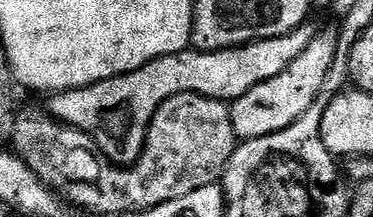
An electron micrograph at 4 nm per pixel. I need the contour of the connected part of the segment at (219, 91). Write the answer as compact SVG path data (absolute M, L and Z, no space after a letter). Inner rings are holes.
M306 23L297 29L292 29L287 35L252 41L230 49L216 49L213 53L186 51L175 55L163 55L135 71L127 71L123 75L115 75L111 79L103 79L87 87L54 93L48 98L47 111L57 121L62 121L63 124L75 127L88 135L100 147L101 153L110 163L128 167L140 159L151 119L155 119L155 111L159 111L159 107L163 107L167 99L180 93L194 93L226 103L238 101L243 95L247 95L247 91L251 91L251 87L259 87L259 83L267 83L267 79L275 79L279 71L287 71L287 67L291 67L291 63L295 63L295 59L299 59L299 55L307 51L307 43L311 43L311 39L317 32L319 32L318 26Z

